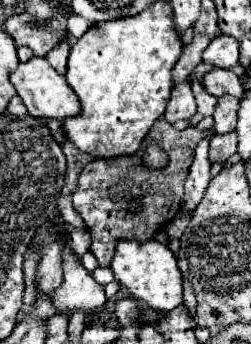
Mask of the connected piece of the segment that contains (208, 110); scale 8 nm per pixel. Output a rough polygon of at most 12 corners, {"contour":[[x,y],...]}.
{"contour":[[193,82],[197,112],[189,119],[196,126],[204,117],[211,116],[217,98],[207,94],[199,82]]}

